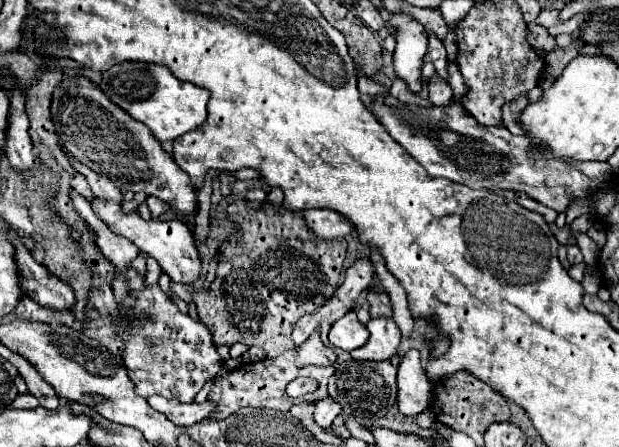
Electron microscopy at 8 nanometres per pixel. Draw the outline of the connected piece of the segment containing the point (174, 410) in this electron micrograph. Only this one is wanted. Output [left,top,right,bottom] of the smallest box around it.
[147,395,215,425]

